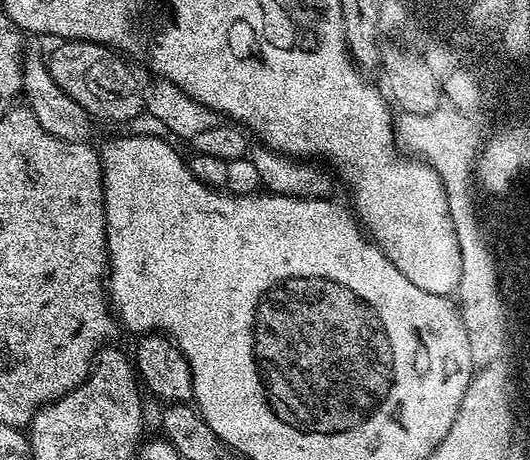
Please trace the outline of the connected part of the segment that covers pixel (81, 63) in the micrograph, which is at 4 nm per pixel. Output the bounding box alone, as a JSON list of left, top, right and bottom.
[46,40,145,124]

